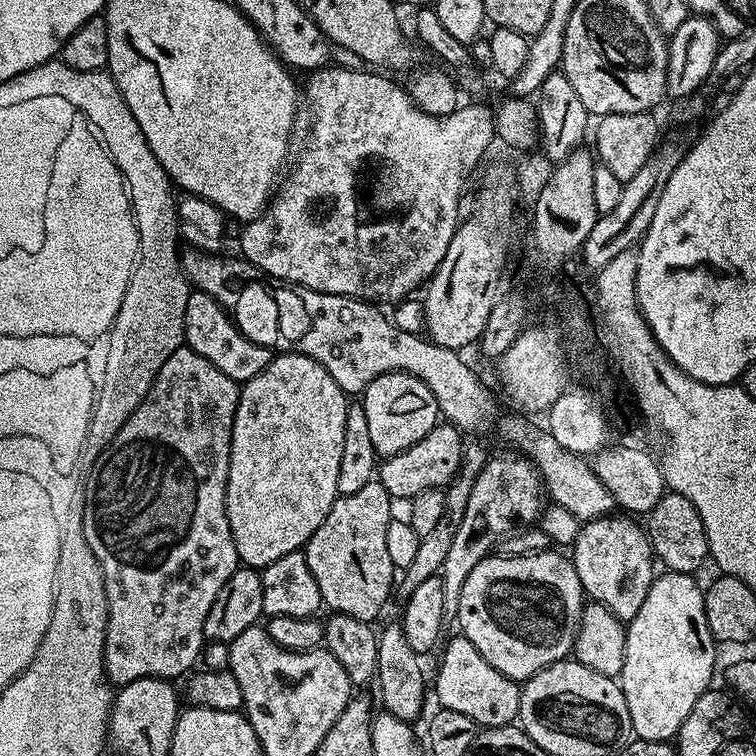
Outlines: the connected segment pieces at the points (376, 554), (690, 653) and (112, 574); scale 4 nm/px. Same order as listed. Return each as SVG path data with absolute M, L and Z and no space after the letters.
M372 479L355 494L337 495L330 514L314 530L302 551L314 582L318 582L325 609L350 614L350 618L376 622L388 596L394 592L394 577L398 569L390 560L386 548L387 527L394 519L394 501L379 479Z
M661 571L653 579L650 590L638 614L626 624L626 654L618 677L622 694L626 698L626 710L630 710L630 722L635 739L671 741L676 731L686 722L686 714L694 710L694 702L703 692L709 691L712 667L716 664L717 641L706 622L704 588L695 575L686 572Z
M182 346L178 350L174 350L174 354L170 354L170 358L166 358L166 362L162 362L162 370L158 370L158 374L154 378L154 382L150 386L150 390L144 395L144 400L130 414L128 421L122 426L122 430L118 430L118 434L109 442L108 447L101 452L100 457L96 459L92 465L92 471L86 477L88 485L84 488L84 496L82 492L82 504L84 500L84 521L82 527L84 529L84 537L90 546L90 550L94 554L94 558L98 558L98 562L102 566L102 574L106 582L106 602L108 603L108 628L106 630L106 642L104 643L104 669L108 675L109 681L113 685L129 684L138 678L146 678L147 676L161 676L163 680L172 680L180 676L183 672L191 673L193 671L192 663L199 661L202 656L202 649L206 643L204 634L204 623L206 622L206 614L210 614L210 606L214 606L214 598L218 598L218 590L222 590L222 586L226 586L226 578L230 578L230 574L234 574L240 564L238 558L238 550L234 546L234 534L230 534L230 522L226 514L226 482L228 481L228 471L230 470L230 446L232 445L232 427L234 426L234 414L236 407L240 401L241 385L235 380L226 378L226 374L222 374L222 370L218 370L218 366L214 366L214 362L206 362L206 358L202 358L202 354L198 354L190 347Z

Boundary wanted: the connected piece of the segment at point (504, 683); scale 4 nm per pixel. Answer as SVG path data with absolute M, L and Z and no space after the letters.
M462 634L449 635L443 643L444 653L440 656L440 666L436 670L436 704L446 710L458 710L458 714L466 714L481 729L486 728L507 728L520 715L520 690L521 685L517 681L511 680L506 674L494 670L482 654L478 654L478 646L470 642Z

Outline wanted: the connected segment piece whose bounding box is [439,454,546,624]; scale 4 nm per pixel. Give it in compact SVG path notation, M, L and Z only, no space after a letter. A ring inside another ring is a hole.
M518 454L508 455L512 456L491 457L476 478L468 498L464 519L456 532L446 560L442 564L439 577L442 582L445 623L453 623L458 618L461 588L478 562L491 555L500 540L509 535L517 526L535 523L543 512L546 502L543 480L536 471L535 465L527 457Z

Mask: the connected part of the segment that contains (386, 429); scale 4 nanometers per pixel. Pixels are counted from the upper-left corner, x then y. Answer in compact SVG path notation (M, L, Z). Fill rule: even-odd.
M387 372L362 393L362 403L366 410L366 422L370 429L370 438L374 441L377 457L393 456L426 438L430 430L441 419L438 402L426 382L414 378L409 372Z

